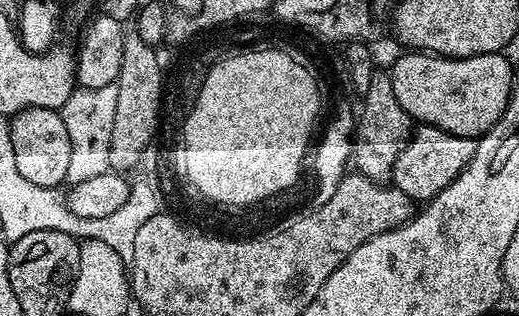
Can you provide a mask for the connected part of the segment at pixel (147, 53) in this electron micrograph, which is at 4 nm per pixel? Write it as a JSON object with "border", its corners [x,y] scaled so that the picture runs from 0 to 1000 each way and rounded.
{"border":[[[262,101],[243,104],[237,127],[237,203],[225,244],[227,316],[222,326],[222,373],[214,408],[210,525],[241,544],[268,506],[276,478],[297,459],[303,386],[312,383],[310,259],[312,187],[297,149],[276,139]]]}

